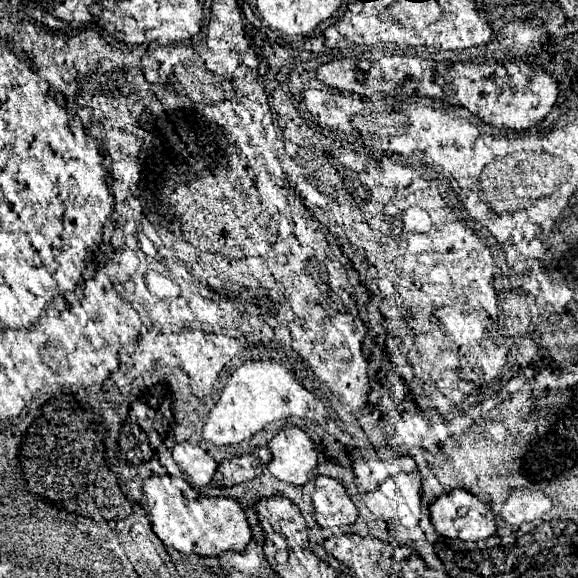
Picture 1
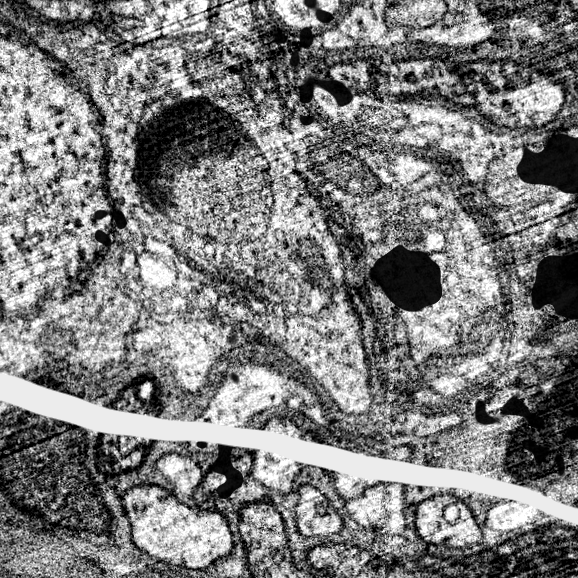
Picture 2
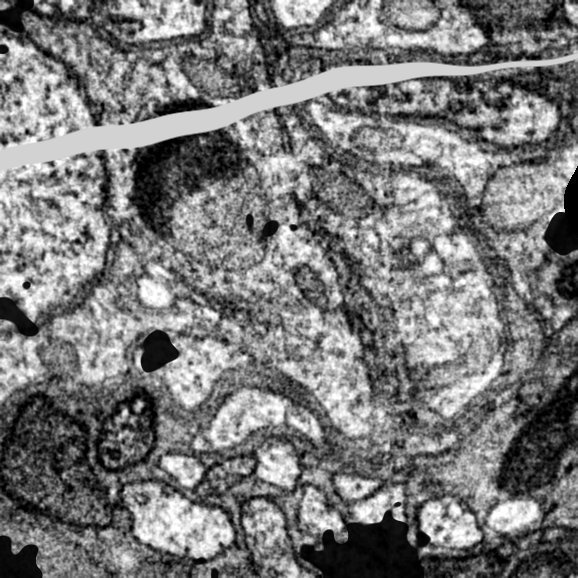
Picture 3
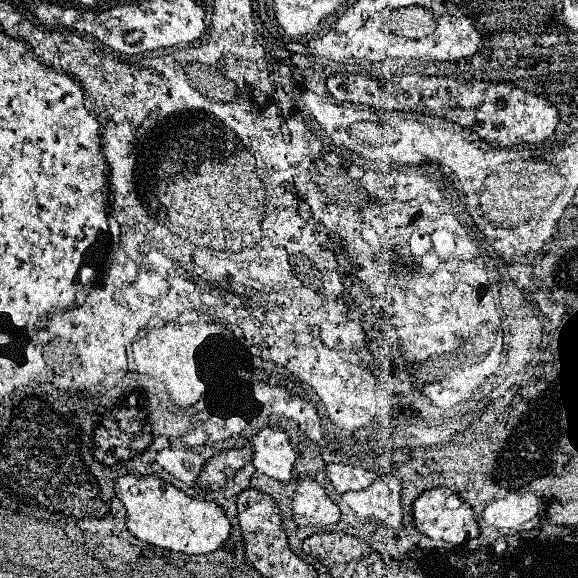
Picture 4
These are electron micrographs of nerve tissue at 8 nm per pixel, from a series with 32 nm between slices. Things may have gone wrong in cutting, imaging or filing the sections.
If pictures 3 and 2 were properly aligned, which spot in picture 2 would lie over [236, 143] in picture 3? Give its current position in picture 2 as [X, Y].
[237, 121]

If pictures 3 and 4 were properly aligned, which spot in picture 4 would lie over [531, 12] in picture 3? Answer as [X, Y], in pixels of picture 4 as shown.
[531, 14]

